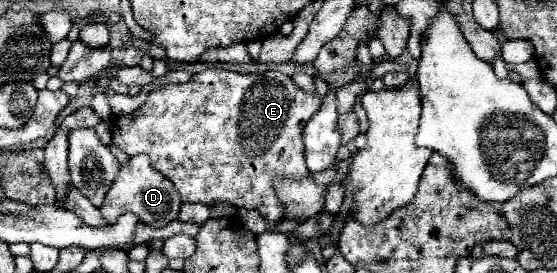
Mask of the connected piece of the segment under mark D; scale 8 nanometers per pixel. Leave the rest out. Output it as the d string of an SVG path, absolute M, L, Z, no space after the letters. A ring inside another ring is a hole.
M138 154L138 156L132 156L130 162L126 162L122 166L118 178L114 180L112 188L106 194L106 200L100 208L100 212L106 220L116 220L116 216L122 216L124 212L132 212L132 214L140 216L140 220L150 224L152 228L162 228L162 226L170 224L172 220L178 220L180 206L182 206L182 200L180 200L174 184L152 168L148 156Z

